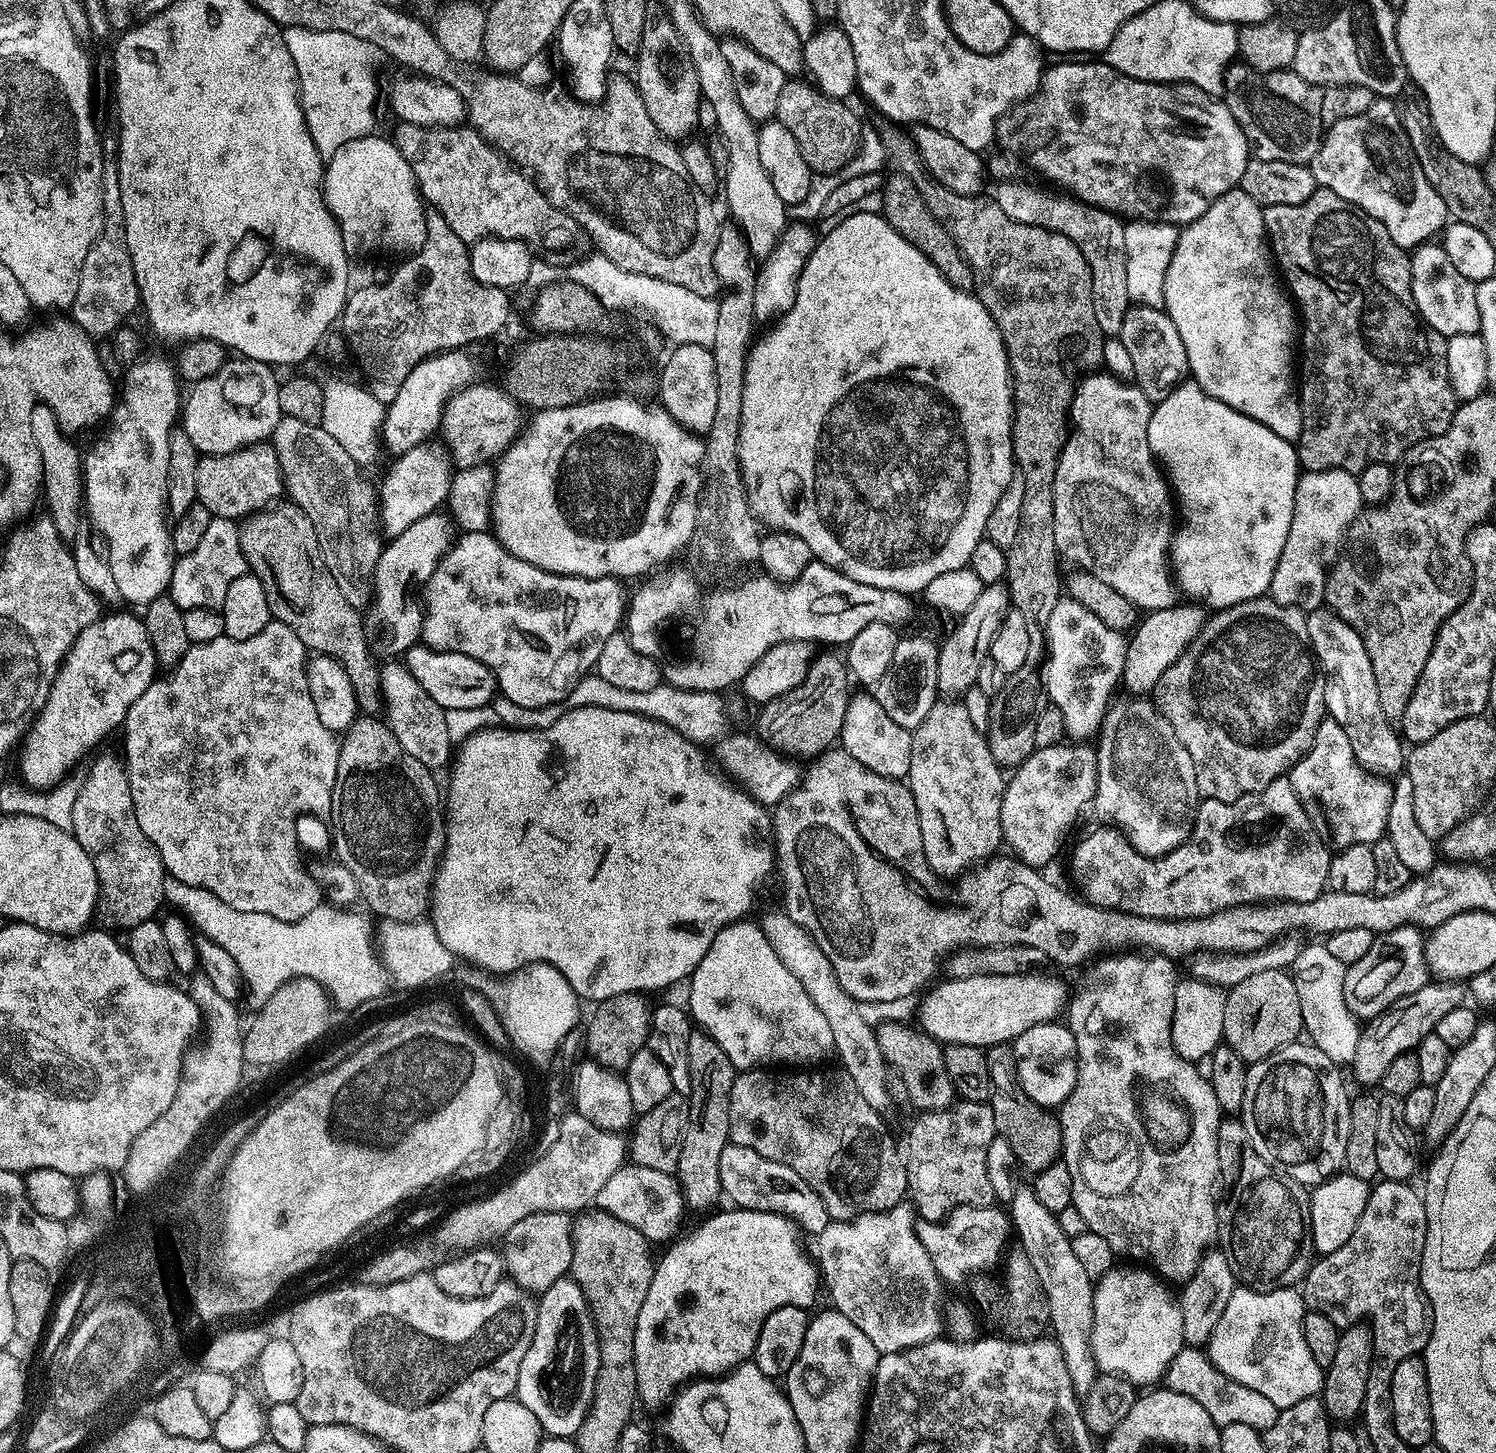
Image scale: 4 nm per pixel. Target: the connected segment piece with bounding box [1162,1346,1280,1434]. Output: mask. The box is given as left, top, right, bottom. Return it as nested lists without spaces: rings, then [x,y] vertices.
[[[1200,1346],[1180,1348],[1164,1372],[1162,1384],[1167,1391],[1186,1394],[1186,1398],[1194,1398],[1194,1402],[1198,1402],[1198,1406],[1202,1406],[1202,1410],[1206,1410],[1206,1414],[1210,1414],[1210,1418],[1218,1426],[1242,1422],[1242,1426],[1254,1426],[1263,1434],[1270,1426],[1274,1426],[1280,1413],[1274,1402],[1258,1394],[1258,1390],[1250,1390],[1250,1386],[1242,1386],[1242,1382],[1226,1378],[1222,1370],[1213,1366],[1207,1351]]]

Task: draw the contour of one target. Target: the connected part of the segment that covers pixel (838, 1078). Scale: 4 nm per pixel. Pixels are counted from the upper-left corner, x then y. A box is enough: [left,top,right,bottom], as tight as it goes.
[729,1066,908,1221]

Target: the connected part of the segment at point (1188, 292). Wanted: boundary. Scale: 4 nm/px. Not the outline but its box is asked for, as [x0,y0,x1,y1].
[1163,187,1302,442]

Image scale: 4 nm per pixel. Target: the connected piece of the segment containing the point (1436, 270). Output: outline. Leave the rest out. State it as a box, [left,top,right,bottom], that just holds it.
[1411,242,1480,338]

